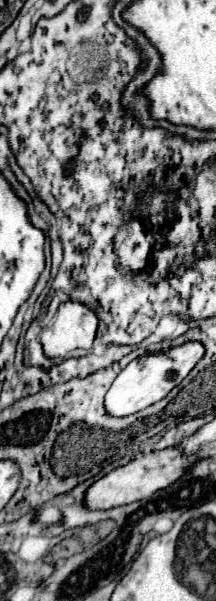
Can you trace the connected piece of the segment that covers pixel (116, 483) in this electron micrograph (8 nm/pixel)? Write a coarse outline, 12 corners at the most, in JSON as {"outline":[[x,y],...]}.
{"outline":[[177,448],[137,456],[87,488],[87,510],[109,510],[179,480]]}

